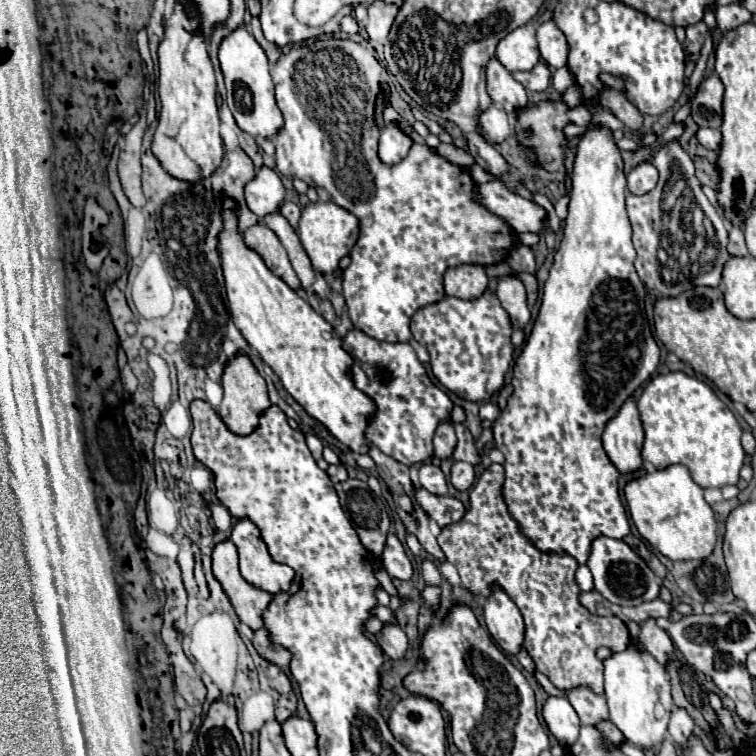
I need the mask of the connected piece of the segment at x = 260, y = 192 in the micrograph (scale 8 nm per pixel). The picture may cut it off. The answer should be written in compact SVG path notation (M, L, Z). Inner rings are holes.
M260 167L256 177L244 187L244 199L252 213L260 219L280 207L284 201L284 185L270 167Z

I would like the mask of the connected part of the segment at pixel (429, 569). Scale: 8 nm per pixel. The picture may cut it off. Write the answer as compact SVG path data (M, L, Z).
M430 559L422 561L422 577L424 577L424 583L442 583L442 575L438 571L438 565Z

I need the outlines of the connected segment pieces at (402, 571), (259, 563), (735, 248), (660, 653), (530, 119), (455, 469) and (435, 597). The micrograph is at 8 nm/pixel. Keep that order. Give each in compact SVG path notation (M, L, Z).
M394 533L388 535L388 541L386 541L386 547L384 547L384 553L382 553L382 565L392 579L406 581L406 579L412 577L412 563L406 557L404 547Z
M240 519L240 523L232 527L230 539L238 549L240 575L250 585L270 595L290 589L294 571L280 563L272 563L272 557L268 555L260 533L256 531L256 527L252 527L252 523L248 523L248 519Z
M740 227L730 229L730 243L728 243L728 253L732 257L746 257L748 249L744 243L744 231Z
M648 619L646 623L640 625L640 635L638 639L644 643L646 651L660 663L660 665L668 665L670 661L676 659L676 649L674 649L674 643L670 639L670 635L660 629L654 619Z
M542 101L538 105L528 105L518 115L516 123L516 137L522 145L530 147L536 155L536 163L540 163L546 171L560 171L564 167L564 153L566 153L566 135L564 127L568 123L588 125L592 119L590 111L585 106L570 109L564 101Z
M456 461L452 465L452 475L450 475L450 483L454 485L456 491L468 491L474 483L474 467L470 463L464 461Z
M424 587L424 591L422 591L422 599L424 599L424 605L428 607L428 609L438 609L440 607L440 587Z

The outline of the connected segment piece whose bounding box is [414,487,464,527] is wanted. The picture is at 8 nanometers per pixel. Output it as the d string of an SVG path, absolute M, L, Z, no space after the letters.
M414 487L414 499L422 507L422 511L438 523L438 527L446 527L450 523L456 523L464 515L464 505L454 497L440 497L424 487Z

